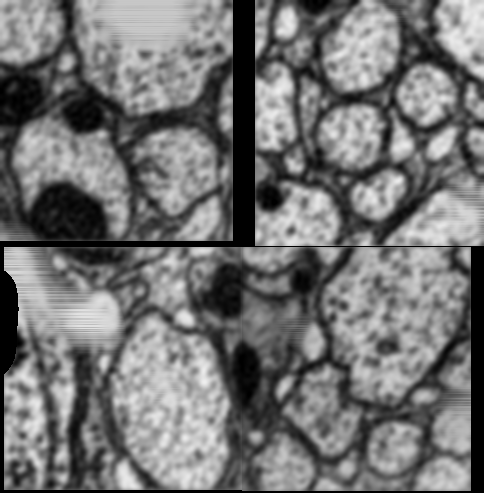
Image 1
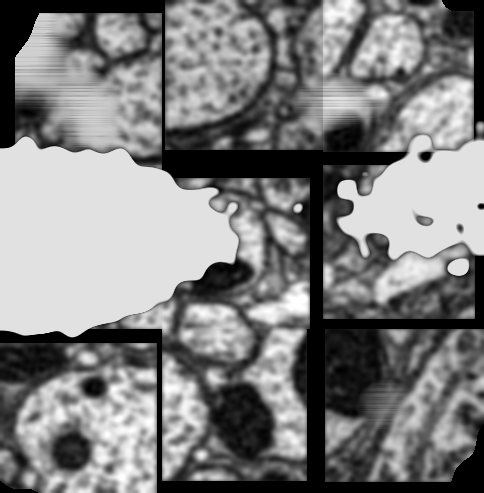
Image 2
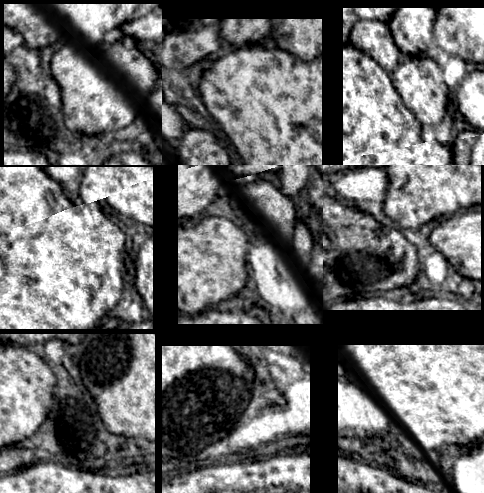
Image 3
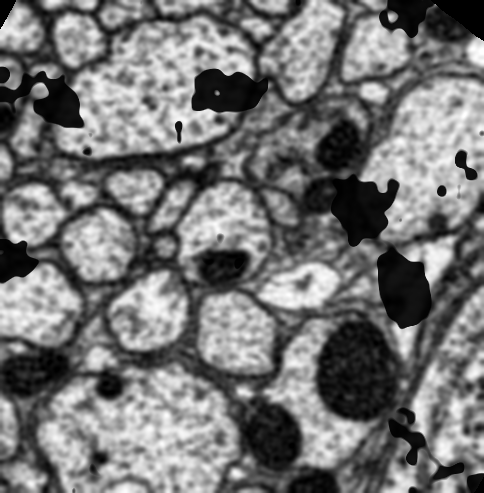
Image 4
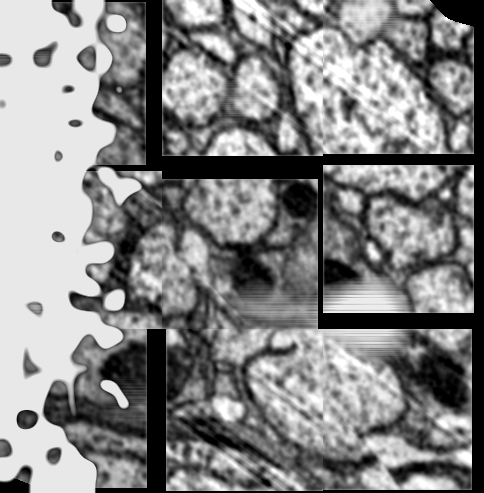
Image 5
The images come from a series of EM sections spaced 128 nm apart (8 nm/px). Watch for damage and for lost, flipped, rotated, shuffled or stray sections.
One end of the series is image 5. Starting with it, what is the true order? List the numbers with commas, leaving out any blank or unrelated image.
5, 1, 3, 4, 2

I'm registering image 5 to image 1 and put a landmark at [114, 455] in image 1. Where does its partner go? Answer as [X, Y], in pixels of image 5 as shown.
[344, 479]

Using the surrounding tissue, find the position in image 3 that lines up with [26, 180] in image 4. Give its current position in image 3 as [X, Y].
[153, 58]

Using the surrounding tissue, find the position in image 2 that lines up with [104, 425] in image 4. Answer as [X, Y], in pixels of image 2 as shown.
[82, 424]

